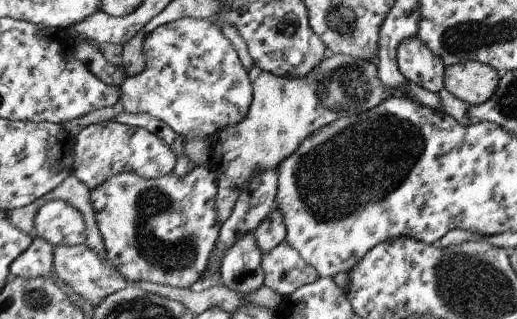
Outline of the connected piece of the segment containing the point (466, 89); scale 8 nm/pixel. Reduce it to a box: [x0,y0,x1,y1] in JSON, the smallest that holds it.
[445,61,500,106]

